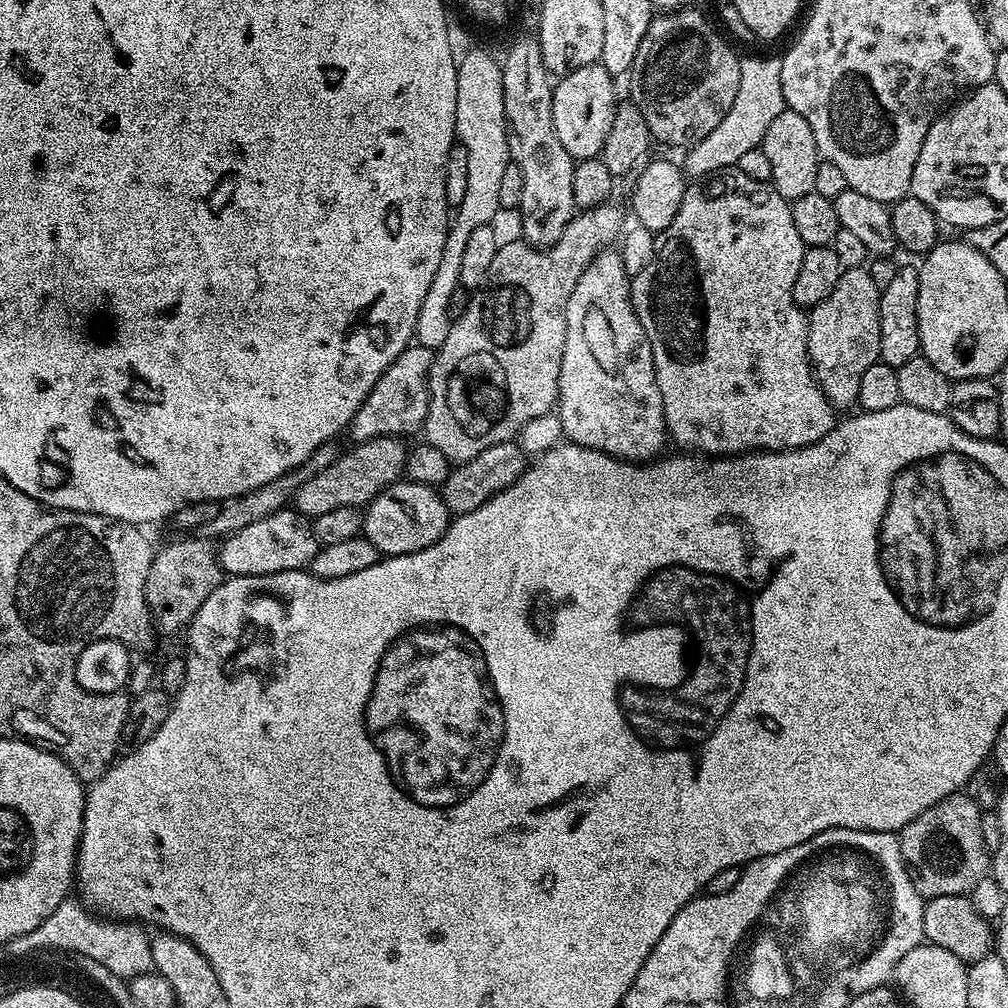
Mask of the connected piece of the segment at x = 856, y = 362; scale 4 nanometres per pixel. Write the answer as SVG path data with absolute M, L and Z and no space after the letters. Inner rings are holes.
M861 266L844 269L830 298L818 302L807 313L808 357L812 373L837 410L856 404L862 374L880 360L879 309L880 289L874 284L867 267Z

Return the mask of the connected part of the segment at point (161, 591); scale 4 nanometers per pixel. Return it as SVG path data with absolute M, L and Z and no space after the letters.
M208 538L195 539L176 540L155 553L146 577L145 596L157 629L165 628L168 632L175 628L187 629L202 602L206 602L226 578L220 566L217 545Z

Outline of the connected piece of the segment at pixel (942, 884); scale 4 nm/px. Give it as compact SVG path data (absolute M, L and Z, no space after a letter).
M963 791L922 810L898 835L910 882L925 898L968 896L990 872L990 851L982 840L981 809Z

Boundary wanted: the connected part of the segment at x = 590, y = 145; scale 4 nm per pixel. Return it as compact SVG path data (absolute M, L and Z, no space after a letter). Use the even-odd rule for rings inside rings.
M597 62L582 66L582 70L574 70L555 81L552 90L554 130L558 134L558 142L566 146L573 161L597 159L606 142L606 134L610 134L618 103L612 79L613 75Z

